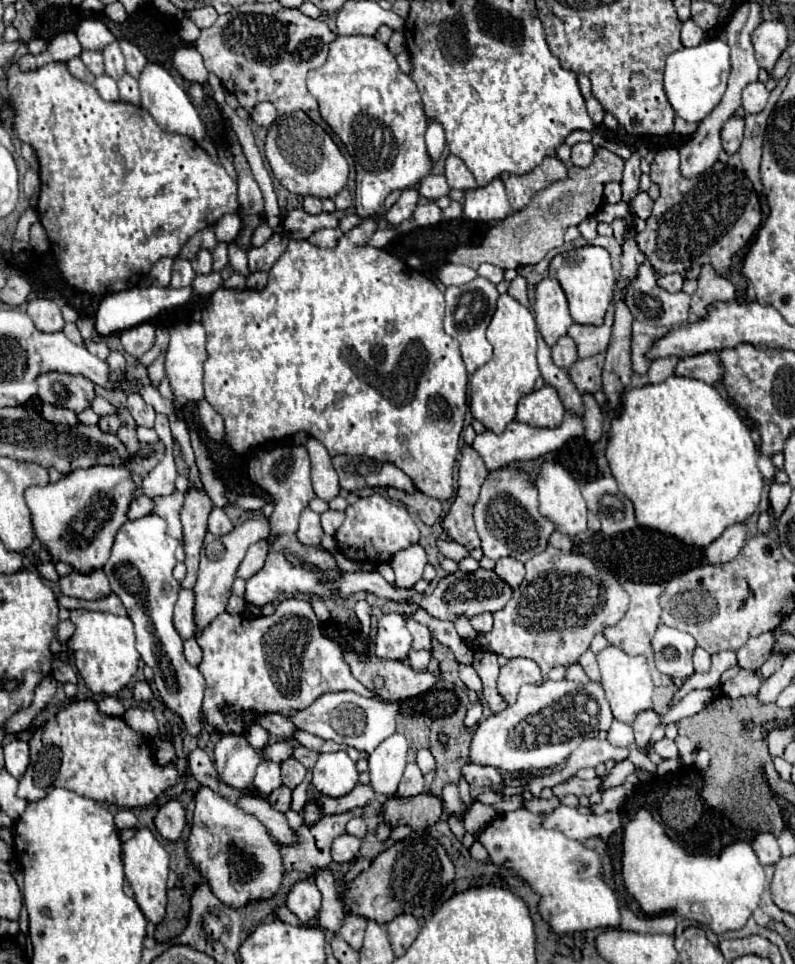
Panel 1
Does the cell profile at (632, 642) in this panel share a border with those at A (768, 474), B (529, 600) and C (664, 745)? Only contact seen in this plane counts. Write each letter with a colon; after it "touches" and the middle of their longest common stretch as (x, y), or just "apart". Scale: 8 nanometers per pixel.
A: apart
B: touches (626, 608)
C: apart

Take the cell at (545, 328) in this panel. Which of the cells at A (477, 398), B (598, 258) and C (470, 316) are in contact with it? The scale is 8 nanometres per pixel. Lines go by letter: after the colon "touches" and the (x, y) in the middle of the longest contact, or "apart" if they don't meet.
A: touches (535, 321)
B: touches (565, 296)
C: apart

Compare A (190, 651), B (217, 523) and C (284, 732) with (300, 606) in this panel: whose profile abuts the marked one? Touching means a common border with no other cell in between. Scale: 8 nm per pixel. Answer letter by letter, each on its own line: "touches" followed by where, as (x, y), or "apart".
A: touches (201, 650)
B: apart
C: touches (271, 713)

